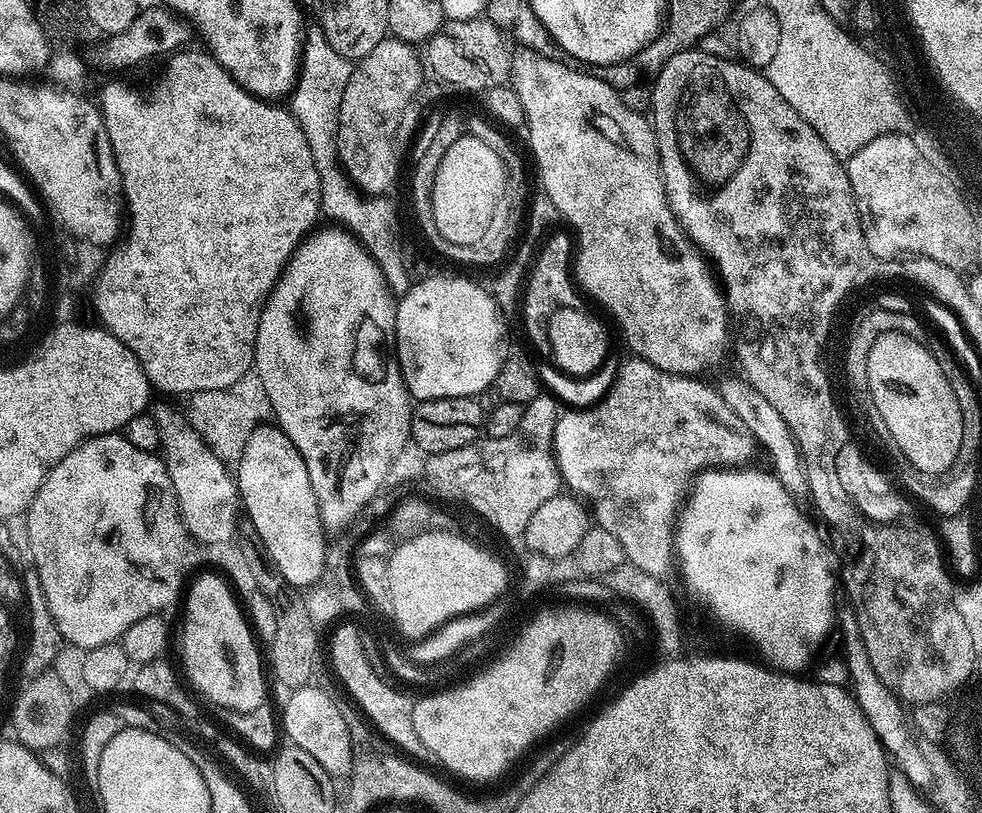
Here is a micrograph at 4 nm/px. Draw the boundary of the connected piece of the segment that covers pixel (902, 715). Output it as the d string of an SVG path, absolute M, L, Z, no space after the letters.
M848 599L841 601L842 612L838 614L838 620L842 622L842 638L848 648L846 655L847 669L849 671L850 690L859 704L859 708L866 714L867 721L870 722L875 736L883 745L884 751L888 753L889 761L893 767L900 771L904 777L918 790L931 789L930 785L930 765L929 755L920 756L920 752L912 746L912 742L906 736L908 730L904 730L904 721L908 719L905 707L900 698L893 695L891 690L885 686L878 674L874 673L874 668L870 664L870 656L866 651L865 639L858 626L856 611Z

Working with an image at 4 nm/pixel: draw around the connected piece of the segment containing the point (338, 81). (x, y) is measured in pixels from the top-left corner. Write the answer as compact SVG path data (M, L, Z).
M310 28L307 29L306 43L302 48L302 63L298 69L296 87L290 96L290 111L296 117L302 134L306 134L306 142L310 142L310 154L314 157L314 166L318 166L320 211L325 217L332 219L329 221L333 225L348 222L348 228L354 226L351 234L358 241L362 238L393 238L393 201L388 198L367 198L359 194L340 166L336 141L338 114L342 106L342 94L346 94L346 82L350 82L353 61L338 54L338 50L334 50L334 46L326 42L323 28Z

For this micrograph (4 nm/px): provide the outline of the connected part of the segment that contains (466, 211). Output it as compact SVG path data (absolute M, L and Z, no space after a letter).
M471 134L462 135L446 150L446 154L440 157L436 164L435 176L432 179L432 220L437 223L438 236L460 244L475 243L486 231L490 210L496 206L496 192L503 190L505 179L505 168L503 162L500 161L500 155L494 150L490 150L490 146L485 140L480 140Z

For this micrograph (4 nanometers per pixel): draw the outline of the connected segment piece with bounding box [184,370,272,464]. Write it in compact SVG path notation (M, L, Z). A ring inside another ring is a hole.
M254 370L243 375L237 385L228 388L199 389L193 391L189 398L188 406L184 408L187 420L194 430L198 430L216 456L227 464L239 461L250 434L257 425L267 423L272 416L272 407L266 396L265 386Z

